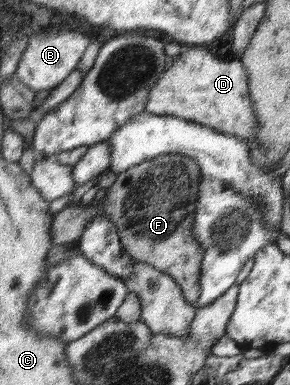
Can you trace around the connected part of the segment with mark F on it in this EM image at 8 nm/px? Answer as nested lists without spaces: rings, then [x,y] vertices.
[[[165,153],[128,169],[118,174],[116,182],[110,187],[108,198],[101,206],[88,206],[82,203],[69,205],[64,210],[57,213],[55,225],[53,225],[53,241],[55,245],[64,245],[63,251],[70,251],[78,246],[89,227],[89,222],[93,221],[99,215],[107,214],[111,221],[115,222],[122,238],[125,248],[135,260],[153,265],[161,271],[172,275],[181,285],[185,293],[185,298],[196,308],[199,305],[199,298],[203,292],[202,273],[207,250],[201,246],[201,241],[195,236],[195,221],[197,221],[198,199],[200,194],[200,185],[205,175],[202,174],[202,166],[194,158],[183,153]]]

